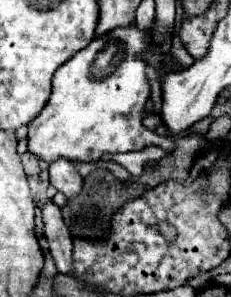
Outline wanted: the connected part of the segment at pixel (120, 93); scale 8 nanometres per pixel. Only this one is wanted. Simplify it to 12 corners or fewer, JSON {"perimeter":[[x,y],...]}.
{"perimeter":[[136,24],[56,70],[28,126],[40,160],[92,162],[172,140],[144,128]]}

